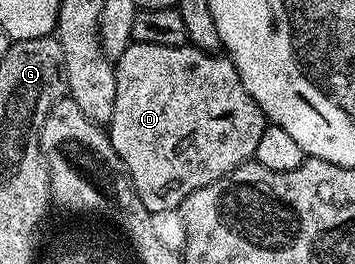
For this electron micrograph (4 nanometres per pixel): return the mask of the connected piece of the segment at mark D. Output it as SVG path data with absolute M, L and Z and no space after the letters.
M132 43L127 46L125 53L117 56L117 62L114 64L115 80L117 81L117 97L113 105L113 117L109 124L109 134L111 144L117 153L117 157L123 163L131 183L135 186L135 191L141 197L141 201L147 206L148 212L152 211L173 211L178 208L181 197L196 191L198 187L209 185L221 177L225 177L235 167L240 167L243 163L248 162L254 156L257 149L257 141L261 139L261 133L269 126L269 120L263 111L249 97L245 85L241 85L241 77L237 69L232 65L230 58L222 57L199 51L190 45L181 47L170 47L169 45L149 45L148 43Z

